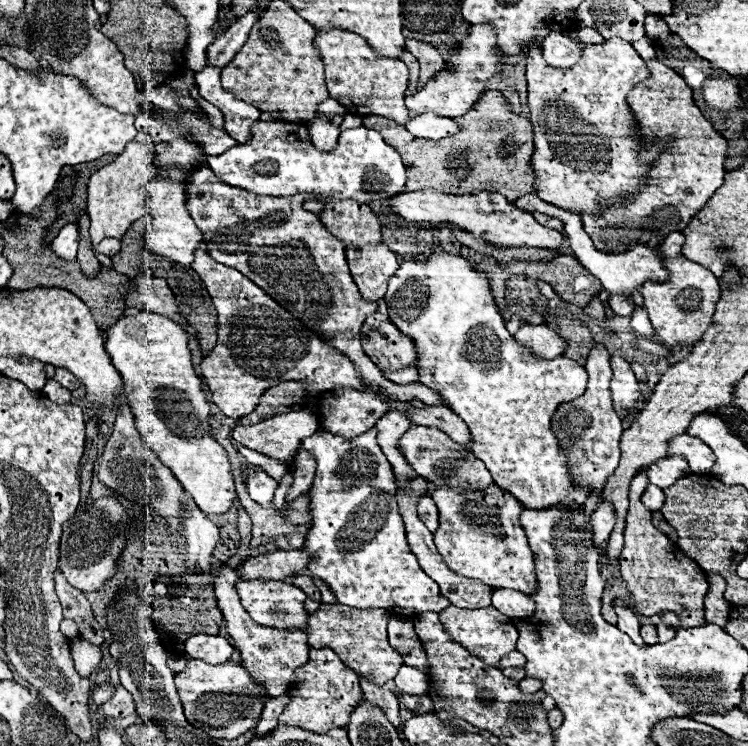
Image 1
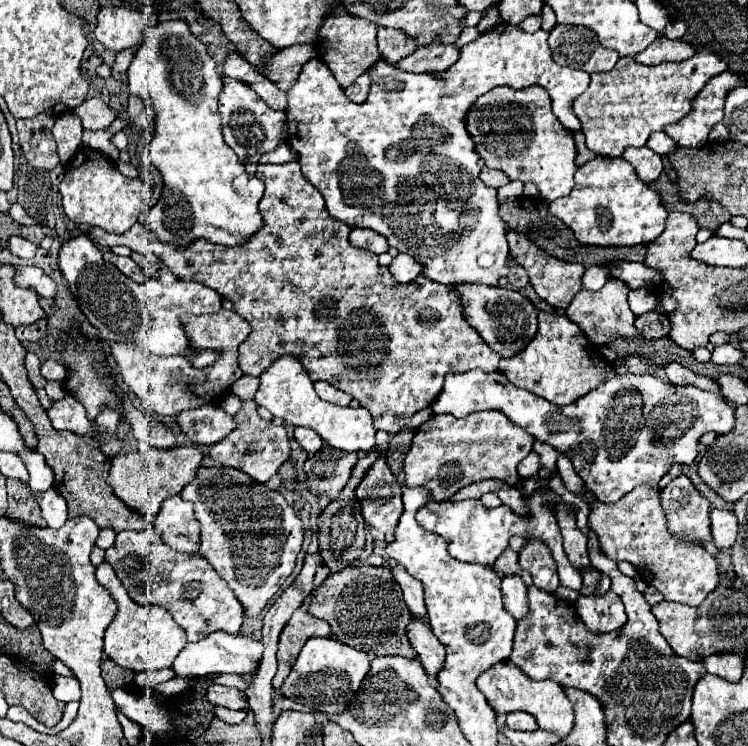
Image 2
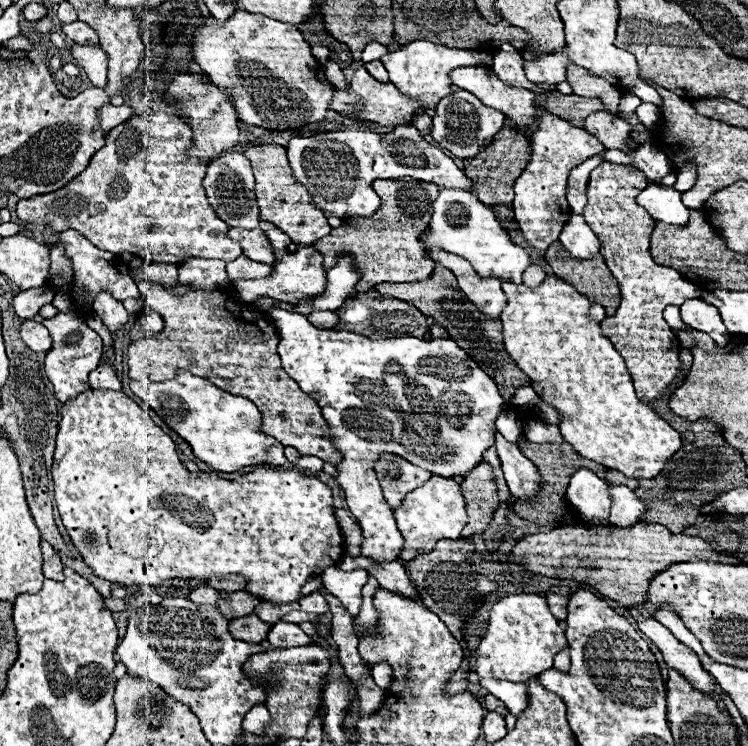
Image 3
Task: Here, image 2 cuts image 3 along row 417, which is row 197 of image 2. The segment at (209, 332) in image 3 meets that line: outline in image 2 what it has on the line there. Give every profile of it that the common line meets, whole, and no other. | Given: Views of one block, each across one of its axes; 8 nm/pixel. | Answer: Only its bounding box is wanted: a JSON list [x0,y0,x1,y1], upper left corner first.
[88,162,500,434]

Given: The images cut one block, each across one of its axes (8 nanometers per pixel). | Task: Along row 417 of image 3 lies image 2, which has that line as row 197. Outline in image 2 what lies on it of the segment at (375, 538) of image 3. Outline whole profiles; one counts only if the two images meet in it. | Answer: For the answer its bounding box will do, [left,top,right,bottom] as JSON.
[286,24,590,284]

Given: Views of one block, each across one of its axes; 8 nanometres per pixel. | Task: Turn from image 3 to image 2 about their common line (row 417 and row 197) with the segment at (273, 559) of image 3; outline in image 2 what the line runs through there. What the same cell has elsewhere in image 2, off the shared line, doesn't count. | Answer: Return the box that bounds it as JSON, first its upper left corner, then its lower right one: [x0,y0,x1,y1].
[60,148,152,234]

